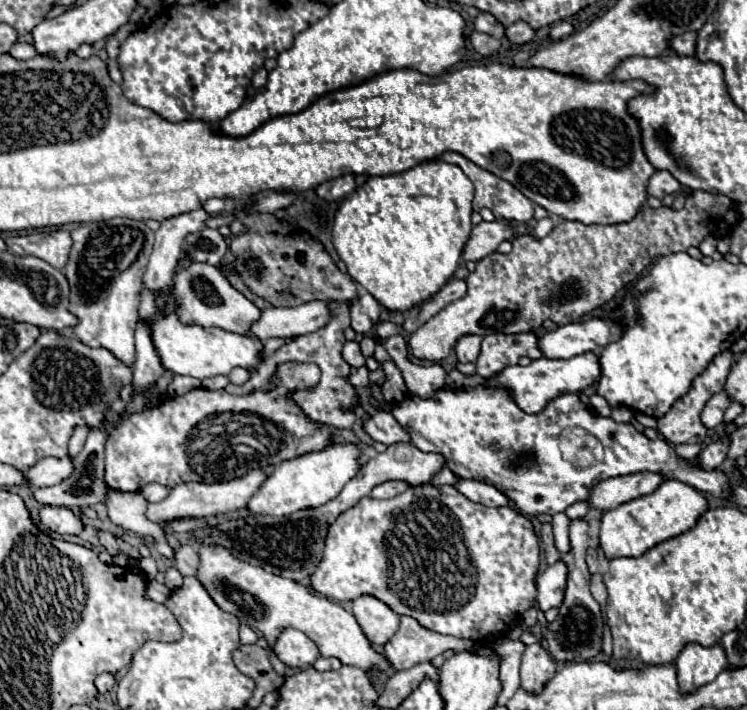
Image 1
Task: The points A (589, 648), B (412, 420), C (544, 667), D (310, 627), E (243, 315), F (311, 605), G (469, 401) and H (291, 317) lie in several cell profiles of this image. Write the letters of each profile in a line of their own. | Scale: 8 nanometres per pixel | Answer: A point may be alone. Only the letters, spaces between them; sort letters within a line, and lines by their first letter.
A
B G
C
D F
E
H

